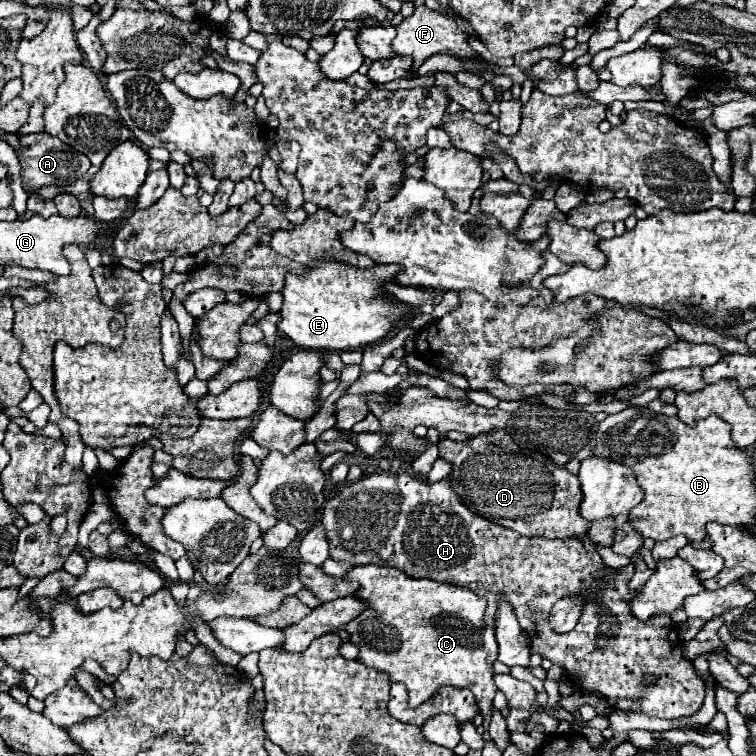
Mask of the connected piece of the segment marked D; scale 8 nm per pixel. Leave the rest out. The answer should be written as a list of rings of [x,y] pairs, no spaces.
[[[485,433],[485,437],[473,437],[463,443],[441,439],[437,445],[439,457],[447,459],[453,465],[453,471],[449,475],[453,491],[465,501],[465,505],[469,505],[469,509],[475,509],[475,513],[479,513],[481,517],[527,537],[579,537],[589,531],[591,521],[579,515],[579,505],[583,497],[579,479],[571,475],[565,467],[553,467],[553,463],[541,457],[541,453],[521,453],[521,449],[517,449],[507,433]]]

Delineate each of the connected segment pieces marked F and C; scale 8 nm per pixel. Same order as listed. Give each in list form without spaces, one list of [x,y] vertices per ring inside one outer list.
[[[425,5],[423,7],[417,7],[415,13],[407,19],[403,19],[403,23],[397,27],[397,37],[393,41],[393,49],[399,53],[399,55],[409,55],[413,57],[413,69],[419,69],[423,65],[423,61],[427,61],[429,57],[433,55],[439,55],[439,53],[449,53],[457,59],[461,59],[463,63],[463,71],[465,73],[471,73],[471,75],[477,75],[477,77],[483,77],[483,81],[493,81],[495,79],[495,73],[491,69],[491,63],[485,63],[483,57],[471,49],[469,45],[469,33],[463,31],[457,21],[445,13],[437,13],[437,11],[431,11],[427,9]]]
[[[359,565],[345,579],[361,583],[357,595],[371,607],[345,627],[351,633],[351,643],[361,651],[359,661],[389,673],[393,683],[405,683],[413,707],[429,701],[441,685],[469,689],[483,715],[483,729],[487,729],[493,715],[493,693],[497,691],[493,683],[497,639],[495,625],[485,623],[485,597],[449,583],[413,579],[387,565]]]

